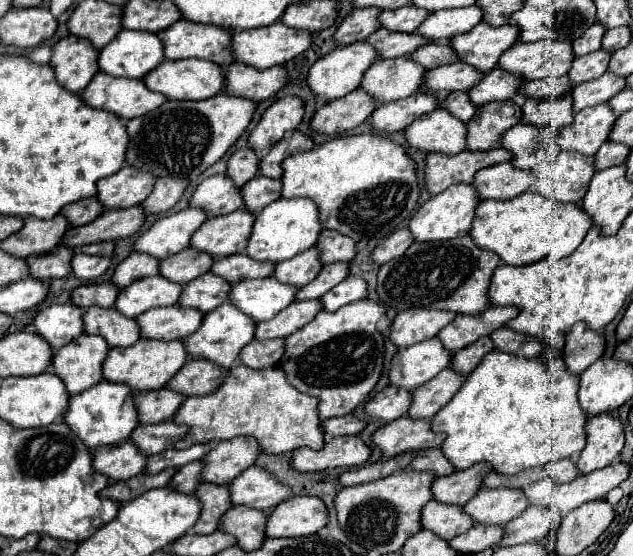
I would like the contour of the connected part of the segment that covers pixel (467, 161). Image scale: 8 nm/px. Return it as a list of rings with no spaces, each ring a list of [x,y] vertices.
[[[503,148],[469,152],[463,150],[455,156],[445,154],[427,154],[425,164],[425,188],[431,196],[447,190],[453,184],[471,184],[477,170],[509,162],[511,154]]]

